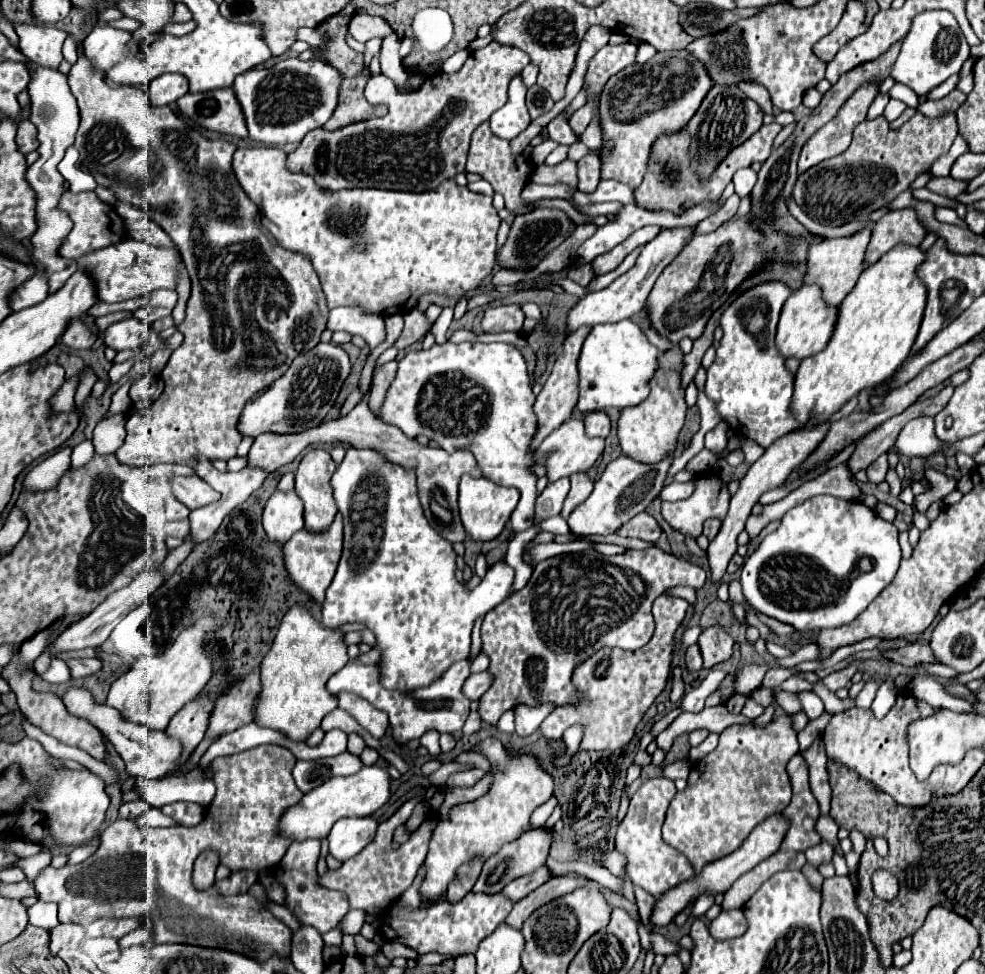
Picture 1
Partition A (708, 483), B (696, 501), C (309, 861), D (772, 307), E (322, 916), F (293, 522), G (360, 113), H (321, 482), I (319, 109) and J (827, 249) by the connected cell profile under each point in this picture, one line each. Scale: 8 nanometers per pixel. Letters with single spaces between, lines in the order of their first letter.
A B
C E
D
F
G
H
I
J

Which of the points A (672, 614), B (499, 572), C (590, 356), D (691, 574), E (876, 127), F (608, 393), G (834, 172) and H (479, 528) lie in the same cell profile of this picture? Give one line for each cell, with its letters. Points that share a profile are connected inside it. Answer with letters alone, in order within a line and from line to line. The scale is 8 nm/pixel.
A
B
C F
D
E G
H

